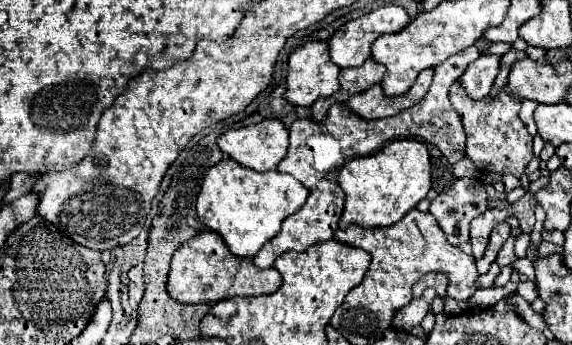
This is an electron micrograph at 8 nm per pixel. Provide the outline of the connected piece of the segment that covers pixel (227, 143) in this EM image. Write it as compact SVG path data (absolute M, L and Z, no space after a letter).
M263 120L263 122L247 126L247 128L227 130L225 134L221 134L217 138L217 146L219 146L219 150L223 154L233 158L241 166L247 166L247 168L257 170L257 172L275 170L277 164L287 154L287 146L289 146L289 142L287 142L287 128L283 126L281 120Z

